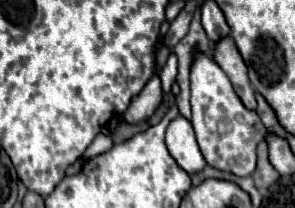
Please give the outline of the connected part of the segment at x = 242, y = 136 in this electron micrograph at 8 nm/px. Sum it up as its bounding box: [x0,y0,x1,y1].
[191,55,267,177]

